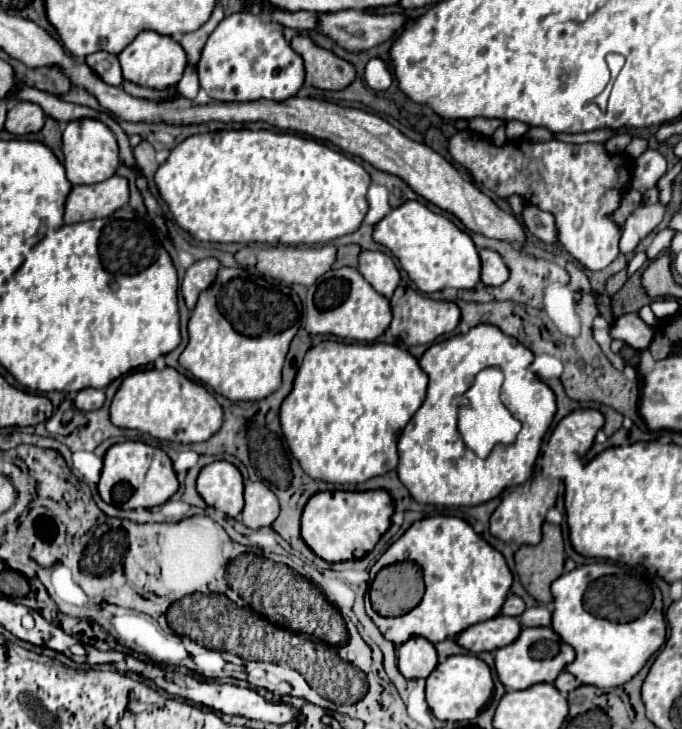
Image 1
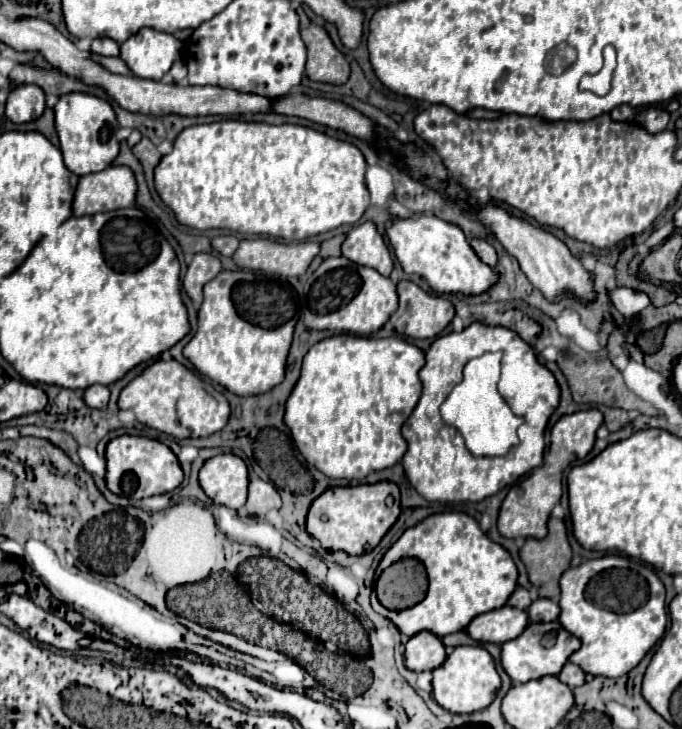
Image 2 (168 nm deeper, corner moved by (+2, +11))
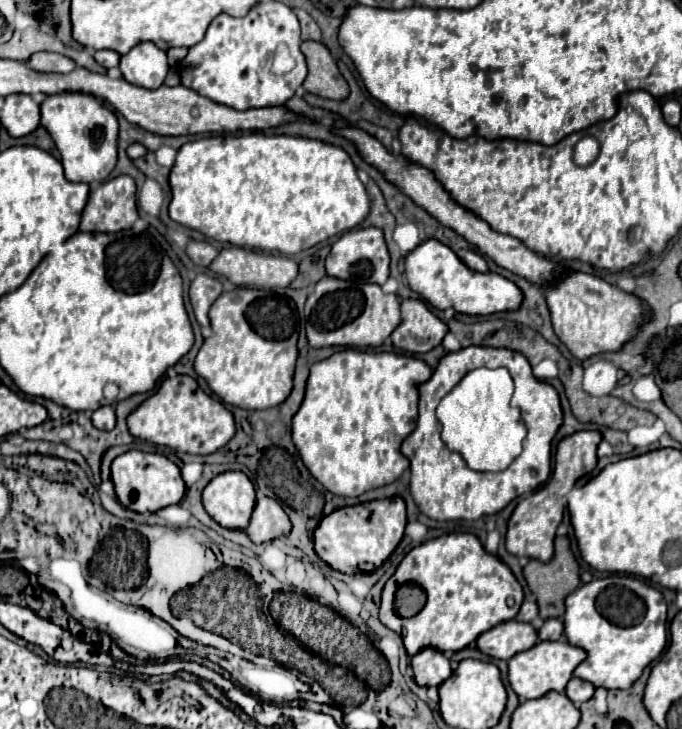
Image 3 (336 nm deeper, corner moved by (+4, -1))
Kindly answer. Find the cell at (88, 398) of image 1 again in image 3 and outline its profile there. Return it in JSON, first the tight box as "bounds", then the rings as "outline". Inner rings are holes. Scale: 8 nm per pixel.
{"bounds":[91,406,115,430],"outline":[[[101,406],[91,414],[91,420],[95,428],[99,430],[113,430],[115,428],[115,408],[113,406]]]}

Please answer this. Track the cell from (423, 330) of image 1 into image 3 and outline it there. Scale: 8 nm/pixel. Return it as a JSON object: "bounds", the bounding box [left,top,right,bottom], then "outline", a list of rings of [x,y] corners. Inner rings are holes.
{"bounds":[391,300,447,354],"outline":[[[403,300],[401,324],[393,330],[391,342],[399,350],[423,354],[439,346],[445,334],[447,326],[421,300]]]}

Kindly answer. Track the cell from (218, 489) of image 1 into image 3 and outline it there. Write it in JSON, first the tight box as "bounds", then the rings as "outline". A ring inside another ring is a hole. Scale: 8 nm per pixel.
{"bounds":[203,472,255,530],"outline":[[[243,472],[217,474],[203,490],[207,514],[229,530],[245,530],[255,508],[253,482]]]}

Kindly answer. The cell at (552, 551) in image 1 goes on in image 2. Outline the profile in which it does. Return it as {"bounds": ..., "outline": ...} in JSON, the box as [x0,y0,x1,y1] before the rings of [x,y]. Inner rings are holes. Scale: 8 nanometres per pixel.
{"bounds":[519,518,571,600],"outline":[[[549,518],[549,534],[541,540],[529,538],[519,556],[527,566],[529,580],[541,598],[559,600],[559,578],[569,568],[571,546],[563,520]]]}

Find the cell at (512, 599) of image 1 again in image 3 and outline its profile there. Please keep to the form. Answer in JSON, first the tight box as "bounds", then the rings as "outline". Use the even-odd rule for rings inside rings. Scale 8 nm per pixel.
{"bounds":[517,602,539,622],"outline":[[[523,602],[519,614],[517,614],[517,620],[519,622],[531,622],[533,618],[537,618],[539,610],[537,610],[537,604],[535,602]]]}

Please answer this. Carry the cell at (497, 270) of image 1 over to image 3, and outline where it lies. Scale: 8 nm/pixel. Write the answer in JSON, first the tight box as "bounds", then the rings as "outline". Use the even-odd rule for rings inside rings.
{"bounds":[457,250,487,272],"outline":[[[457,250],[457,256],[471,270],[475,270],[475,272],[487,272],[487,264],[485,264],[485,260],[483,260],[481,254],[477,254],[473,250]]]}

